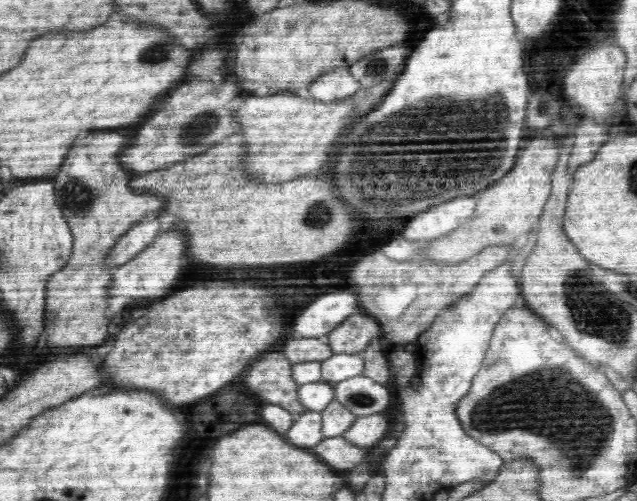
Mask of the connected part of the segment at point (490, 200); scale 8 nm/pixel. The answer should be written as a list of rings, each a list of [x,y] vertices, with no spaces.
[[[549,129],[535,131],[525,149],[519,151],[515,167],[500,179],[499,183],[477,193],[479,203],[473,217],[467,219],[463,226],[452,233],[431,241],[427,245],[429,251],[425,253],[425,259],[435,261],[435,257],[443,257],[443,261],[463,261],[463,257],[471,257],[471,253],[477,253],[483,247],[513,244],[519,236],[529,234],[534,227],[533,223],[540,219],[547,201],[550,201],[551,175],[557,161],[559,161],[557,137]]]

